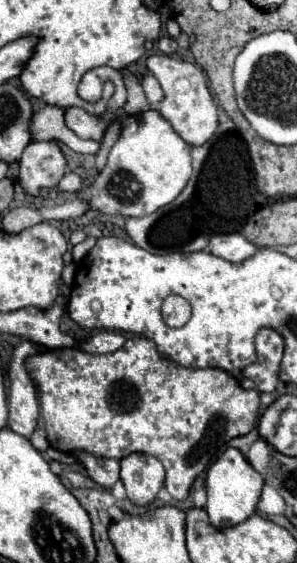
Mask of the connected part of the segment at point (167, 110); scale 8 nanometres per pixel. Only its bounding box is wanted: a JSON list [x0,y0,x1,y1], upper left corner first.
[147,54,217,146]

